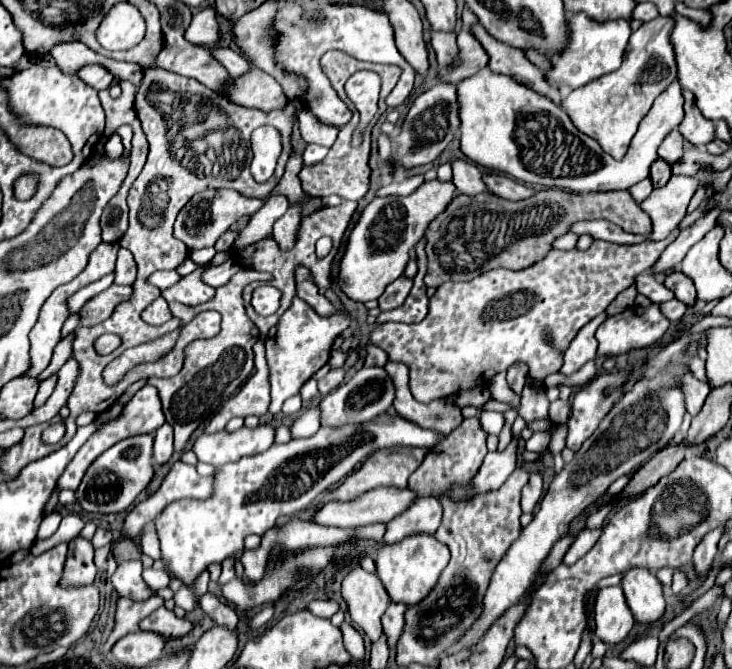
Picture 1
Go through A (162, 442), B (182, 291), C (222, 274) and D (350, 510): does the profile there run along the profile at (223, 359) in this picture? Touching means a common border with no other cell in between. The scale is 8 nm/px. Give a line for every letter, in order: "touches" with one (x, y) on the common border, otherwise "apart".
A: touches (173, 436)
B: touches (194, 305)
C: touches (229, 278)
D: apart

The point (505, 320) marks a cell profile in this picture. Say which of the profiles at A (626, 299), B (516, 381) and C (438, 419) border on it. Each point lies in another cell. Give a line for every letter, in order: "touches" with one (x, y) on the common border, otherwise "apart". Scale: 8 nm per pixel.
A: touches (617, 294)
B: touches (524, 362)
C: touches (410, 387)

